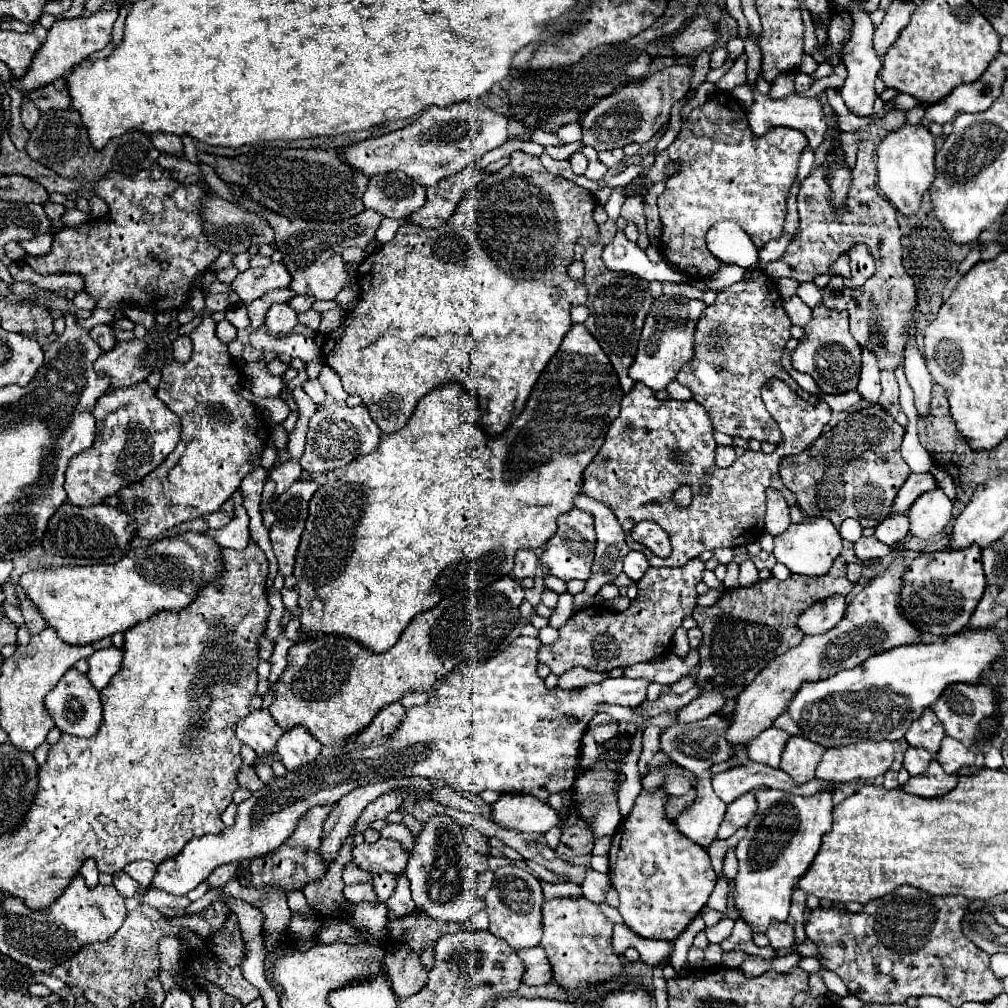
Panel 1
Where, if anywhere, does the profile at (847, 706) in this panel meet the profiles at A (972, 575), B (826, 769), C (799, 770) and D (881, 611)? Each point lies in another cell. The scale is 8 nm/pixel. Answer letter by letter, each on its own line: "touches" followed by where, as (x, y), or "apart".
A: touches (957, 632)
B: touches (859, 740)
C: touches (813, 741)
D: touches (847, 668)

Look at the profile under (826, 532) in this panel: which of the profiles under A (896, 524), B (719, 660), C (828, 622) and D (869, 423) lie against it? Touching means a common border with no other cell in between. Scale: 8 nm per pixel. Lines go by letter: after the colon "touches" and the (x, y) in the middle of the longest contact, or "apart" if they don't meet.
A: apart
B: touches (817, 576)
C: apart
D: touches (823, 517)

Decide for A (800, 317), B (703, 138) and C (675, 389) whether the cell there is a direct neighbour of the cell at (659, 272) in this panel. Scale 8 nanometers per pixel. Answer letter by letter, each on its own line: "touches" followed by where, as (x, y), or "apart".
A: apart
B: touches (677, 269)
C: apart

